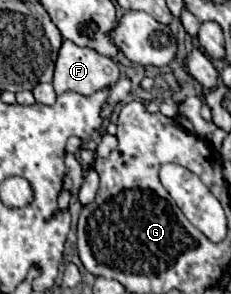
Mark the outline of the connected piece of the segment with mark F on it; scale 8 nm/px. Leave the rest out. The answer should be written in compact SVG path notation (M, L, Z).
M69 40L63 42L53 76L57 94L77 92L81 96L91 96L97 90L113 86L117 80L119 68L111 58L97 54L91 48L81 48Z

